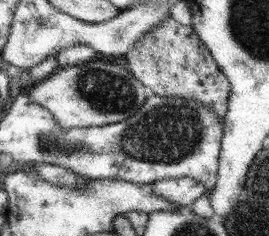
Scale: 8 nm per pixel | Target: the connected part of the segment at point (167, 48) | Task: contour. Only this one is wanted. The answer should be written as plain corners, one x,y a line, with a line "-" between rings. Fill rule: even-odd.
169,17
157,28
145,33
124,56
127,69
153,94
200,101
214,109
221,118
227,113
229,80
191,26
182,25

